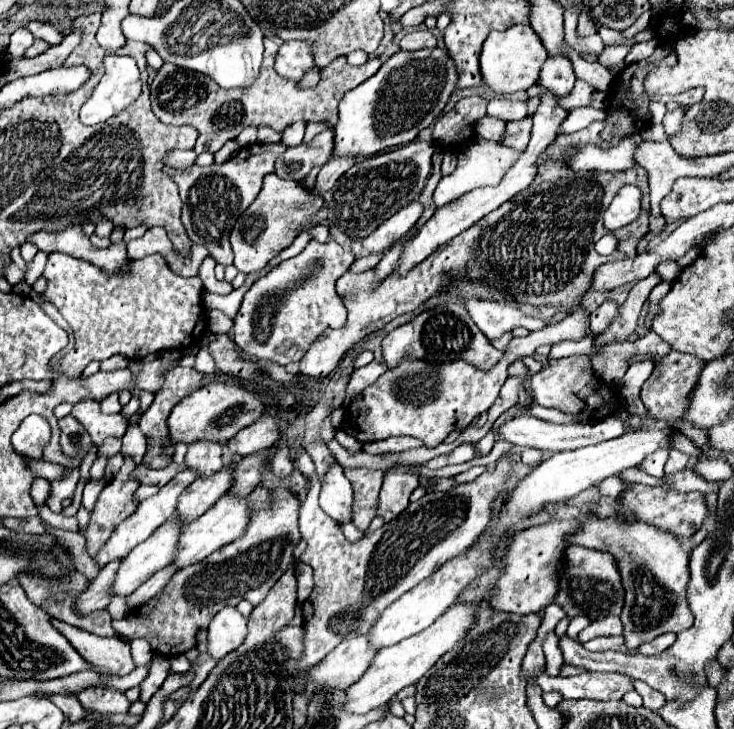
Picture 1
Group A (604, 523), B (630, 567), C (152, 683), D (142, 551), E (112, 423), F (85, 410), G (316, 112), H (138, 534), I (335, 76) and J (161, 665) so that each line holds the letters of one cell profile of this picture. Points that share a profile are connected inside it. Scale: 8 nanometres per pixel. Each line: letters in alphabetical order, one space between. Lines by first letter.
A B
C J
D
E F
G I
H

